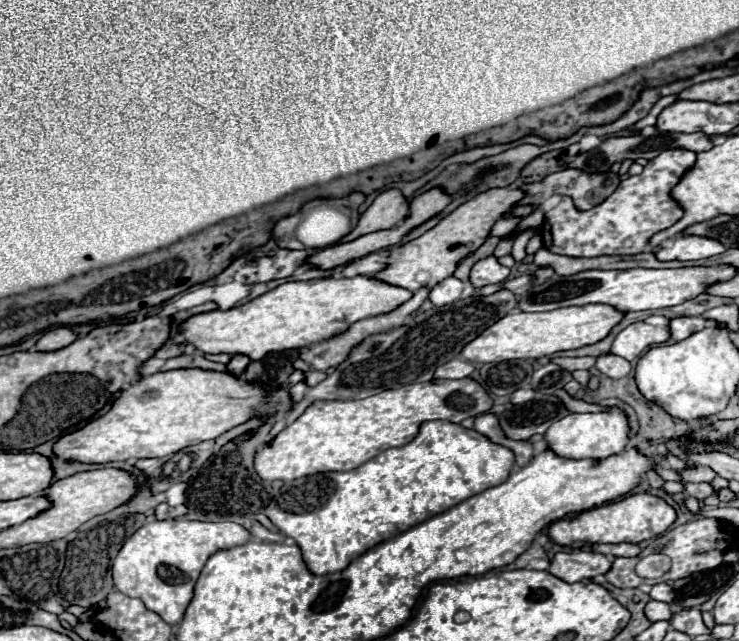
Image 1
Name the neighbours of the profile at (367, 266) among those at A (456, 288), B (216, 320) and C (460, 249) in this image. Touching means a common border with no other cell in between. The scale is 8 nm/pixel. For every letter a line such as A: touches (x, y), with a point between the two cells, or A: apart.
A: apart
B: touches (354, 276)
C: touches (384, 266)

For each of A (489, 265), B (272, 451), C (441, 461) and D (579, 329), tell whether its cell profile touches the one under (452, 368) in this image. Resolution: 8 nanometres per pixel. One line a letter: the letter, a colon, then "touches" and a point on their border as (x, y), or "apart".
A: apart
B: touches (452, 379)
C: apart
D: touches (468, 361)

